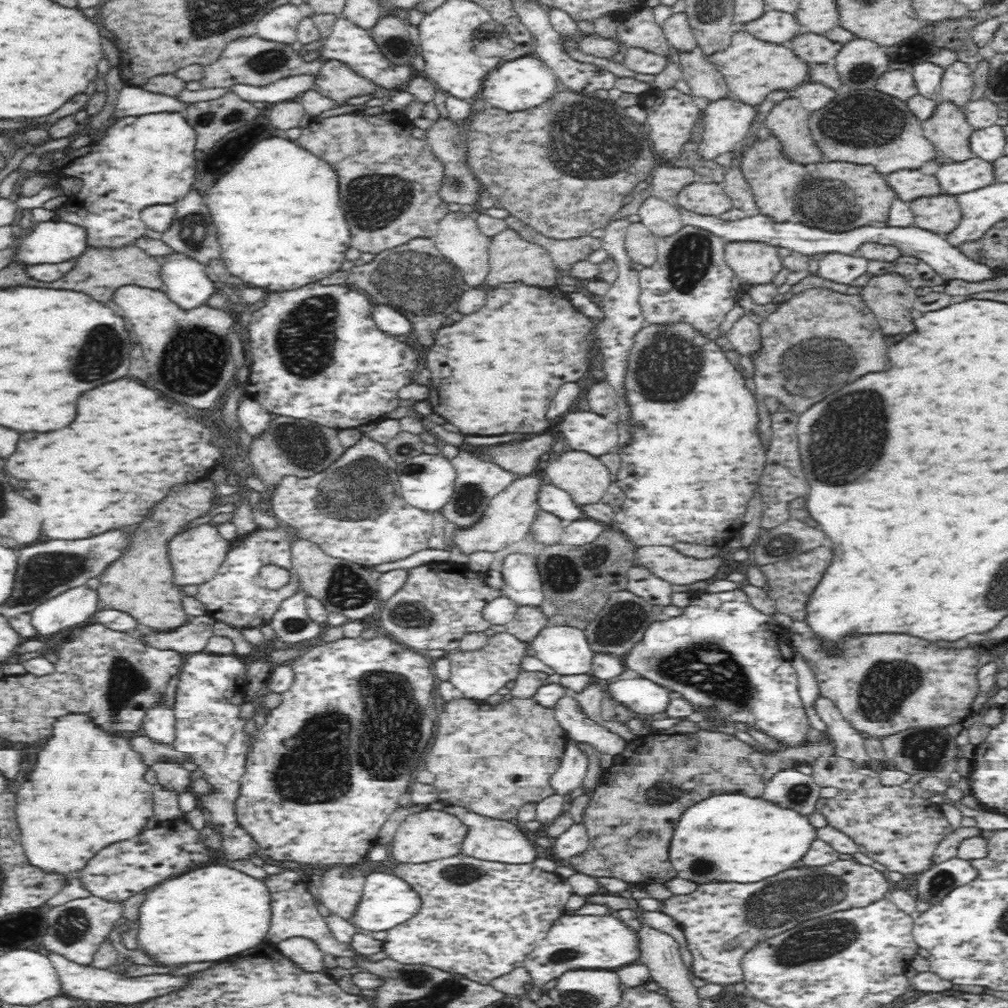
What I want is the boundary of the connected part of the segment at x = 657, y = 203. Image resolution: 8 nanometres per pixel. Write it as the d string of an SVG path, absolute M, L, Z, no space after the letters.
M650 196L639 208L641 224L657 236L666 238L685 227L682 216L664 199Z

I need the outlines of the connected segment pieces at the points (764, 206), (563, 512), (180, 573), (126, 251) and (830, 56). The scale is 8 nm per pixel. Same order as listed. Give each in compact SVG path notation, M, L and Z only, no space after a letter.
M770 135L769 139L759 139L746 149L738 162L743 175L750 185L754 205L758 215L768 217L771 224L786 224L791 222L794 214L794 194L799 183L807 174L816 171L816 164L796 165L784 159L780 154L780 143Z
M550 483L544 485L540 491L539 505L542 511L560 517L565 524L587 519L586 513L578 508L578 505L567 492Z
M215 524L200 525L190 532L183 532L170 540L167 544L168 562L172 567L173 583L178 586L190 586L190 584L204 584L212 580L220 567L223 566L224 559L234 546L233 542L225 540L218 532Z
M130 245L119 251L104 251L102 249L86 249L78 257L74 258L76 266L62 278L62 282L44 282L48 288L60 288L60 290L78 290L94 300L101 303L110 302L115 297L114 292L123 286L134 285L140 288L161 291L164 288L164 282L161 279L161 266L156 263L154 257L136 247Z
M814 33L798 35L798 38L794 38L792 42L786 44L786 48L792 48L796 52L796 56L816 65L824 65L830 60L834 62L842 47L842 43L832 42L825 35Z

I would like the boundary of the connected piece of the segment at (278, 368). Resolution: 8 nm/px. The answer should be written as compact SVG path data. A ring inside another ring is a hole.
M318 283L304 285L298 290L290 290L288 292L268 292L268 296L264 296L264 306L259 310L253 311L250 316L250 352L252 352L252 362L250 366L249 379L245 384L245 392L251 399L256 400L269 414L278 416L287 416L295 419L304 419L314 422L314 426L322 426L334 431L346 428L354 428L362 422L373 423L372 420L378 421L383 415L394 412L400 407L402 399L398 398L398 390L402 386L406 386L408 382L415 378L417 364L420 361L417 354L412 352L410 346L401 343L394 336L386 336L384 332L380 332L372 320L372 306L374 302L360 290L350 290L350 288L342 288L342 286L320 286Z

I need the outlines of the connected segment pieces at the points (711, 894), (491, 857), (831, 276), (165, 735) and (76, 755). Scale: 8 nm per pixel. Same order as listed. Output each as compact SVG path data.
M853 859L841 860L823 867L794 867L782 872L780 876L756 882L756 884L704 884L686 896L673 896L664 900L663 912L678 922L693 957L694 975L716 984L733 986L742 982L740 968L743 955L756 943L764 941L774 934L784 932L800 922L827 916L832 912L863 908L865 905L884 899L884 894L892 887L887 874L879 872L869 865L857 863Z
M450 810L452 815L460 818L460 820L469 827L466 838L463 839L462 848L459 850L464 856L479 861L496 862L502 864L530 864L538 858L536 848L524 833L520 830L521 827L516 823L507 820L491 819L474 811L460 810L457 812Z
M828 253L818 260L818 275L832 282L849 284L855 278L862 276L868 268L869 260L857 255L845 255L842 253Z
M160 705L157 709L147 712L142 723L140 734L152 740L154 744L172 746L175 741L175 714L173 709Z
M68 715L63 716L62 718L59 718L55 722L55 729L53 730L52 736L48 739L45 745L42 746L42 749L37 754L37 761L34 766L36 766L36 770L30 770L30 780L28 782L24 782L22 784L22 788L20 790L17 790L17 793L15 794L17 796L17 803L16 803L16 816L17 816L17 828L19 829L19 841L20 846L22 847L22 852L24 853L24 858L26 858L26 861L32 865L36 870L42 871L44 875L46 876L68 876L70 877L70 874L78 874L85 866L100 852L100 850L104 850L104 848L108 848L110 844L118 844L118 842L123 843L128 840L132 840L132 838L136 838L142 831L144 831L144 828L146 828L146 824L150 822L150 818L152 818L153 815L153 808L152 808L152 802L153 802L153 786L149 785L144 780L144 773L147 771L148 766L144 765L144 763L141 762L141 755L136 753L136 751L130 750L131 745L129 742L128 736L114 736L114 735L108 735L108 733L104 733L104 731L100 731L100 729L96 727L92 727L92 723L88 721L88 717L86 716L78 716L78 715Z

